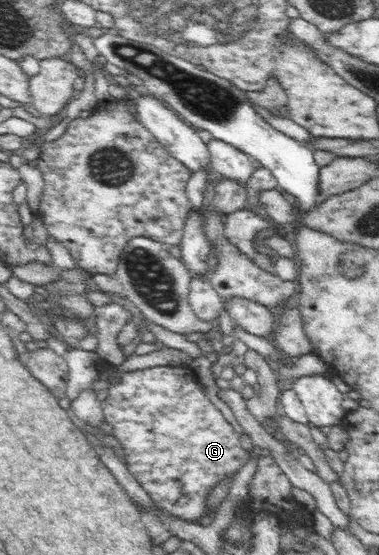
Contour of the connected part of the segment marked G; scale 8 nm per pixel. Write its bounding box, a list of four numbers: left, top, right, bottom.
[99,362,250,522]

